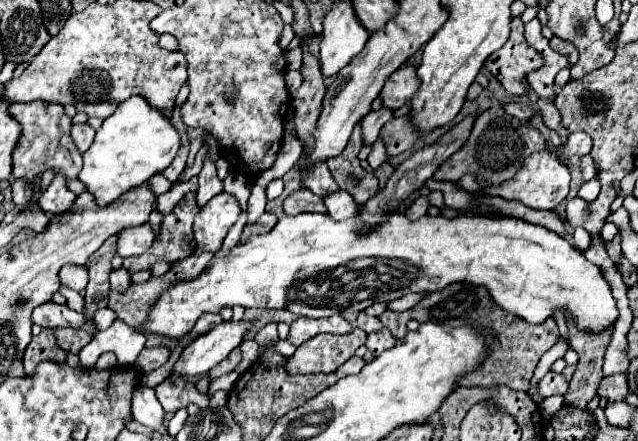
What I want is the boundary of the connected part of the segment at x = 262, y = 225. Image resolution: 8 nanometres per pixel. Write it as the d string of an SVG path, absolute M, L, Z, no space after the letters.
M263 214L257 222L253 222L253 224L247 224L245 228L243 228L243 234L241 234L241 242L245 242L249 236L253 236L253 234L263 234L263 232L269 232L273 226L275 226L275 222L277 222L277 216L275 214Z

